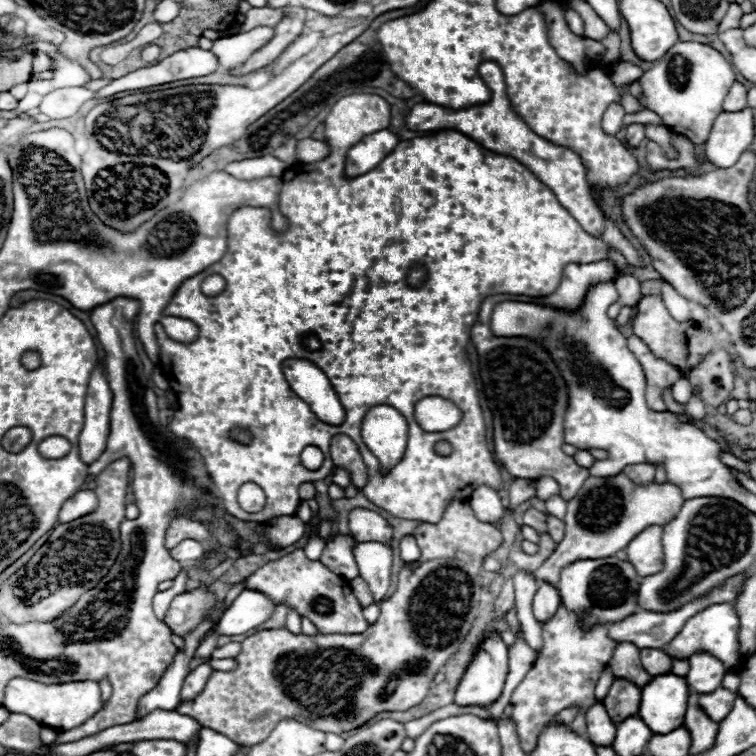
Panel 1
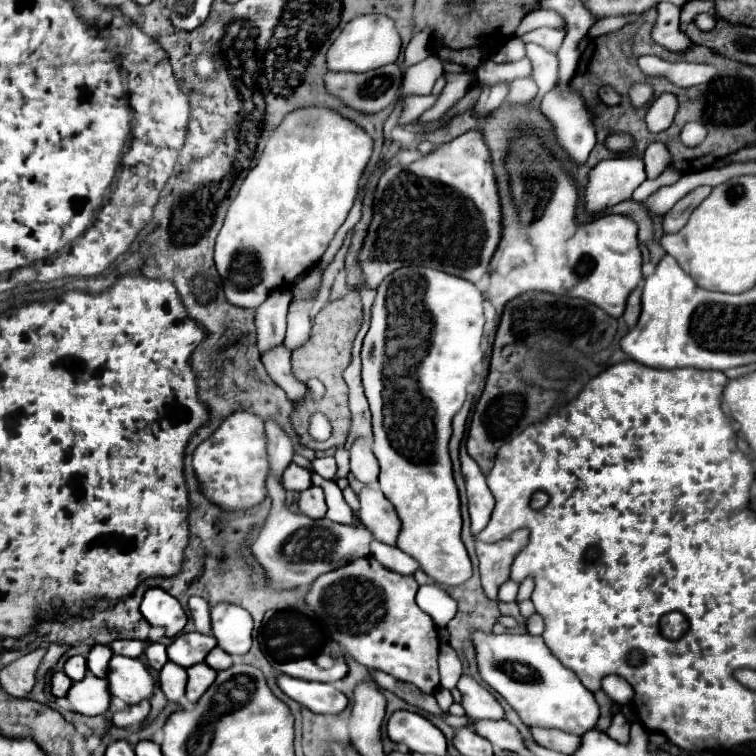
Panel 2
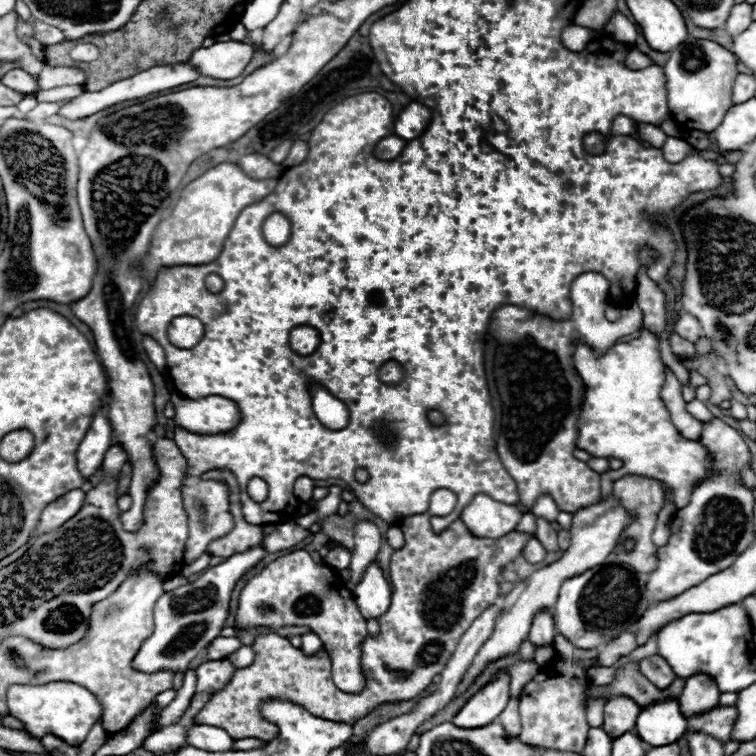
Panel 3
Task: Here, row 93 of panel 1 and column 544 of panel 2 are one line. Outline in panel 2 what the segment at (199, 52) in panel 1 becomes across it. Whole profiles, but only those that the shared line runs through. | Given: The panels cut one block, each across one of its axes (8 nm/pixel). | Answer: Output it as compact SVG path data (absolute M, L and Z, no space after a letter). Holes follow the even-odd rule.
M562 84L562 86L550 90L548 94L544 94L542 104L540 104L540 112L548 120L548 124L552 126L554 138L556 138L558 146L566 152L568 160L574 166L586 164L590 150L596 146L596 132L592 128L592 118L584 106L582 96L578 96L578 92L572 92L570 84Z

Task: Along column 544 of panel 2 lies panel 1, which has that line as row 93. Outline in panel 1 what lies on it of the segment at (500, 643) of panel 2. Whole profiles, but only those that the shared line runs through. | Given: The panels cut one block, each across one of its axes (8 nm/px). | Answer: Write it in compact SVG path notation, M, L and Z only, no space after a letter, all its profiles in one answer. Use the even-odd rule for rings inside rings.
M678 42L640 78L644 88L642 104L656 112L672 132L686 136L692 144L702 144L706 142L716 116L724 112L722 100L734 80L736 74L732 64L718 50L700 42Z

